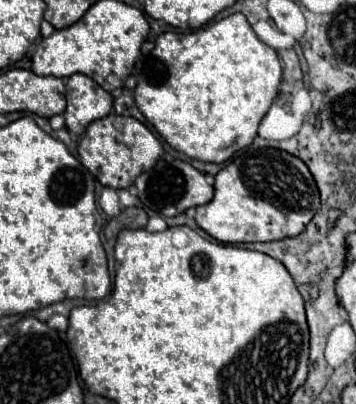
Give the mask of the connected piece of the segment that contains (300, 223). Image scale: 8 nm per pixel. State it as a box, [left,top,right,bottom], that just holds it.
[196,148,320,244]

